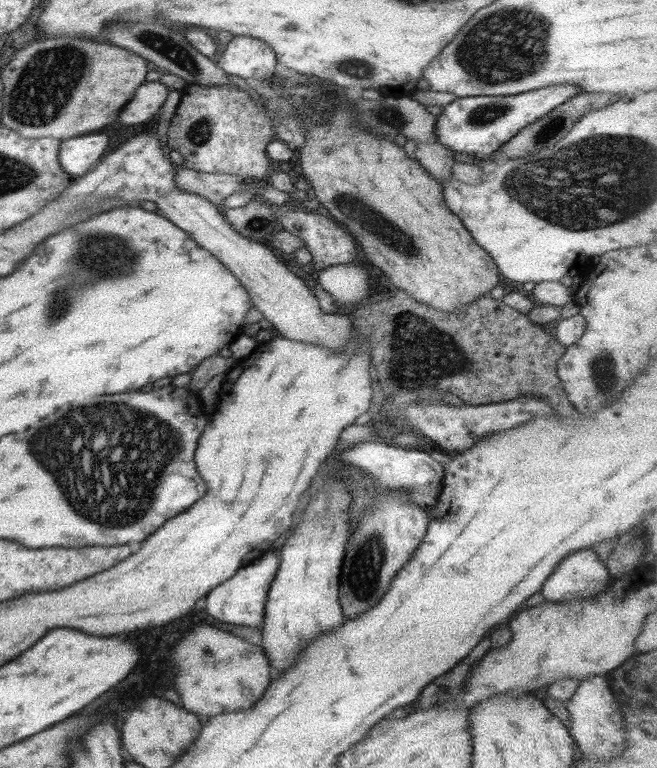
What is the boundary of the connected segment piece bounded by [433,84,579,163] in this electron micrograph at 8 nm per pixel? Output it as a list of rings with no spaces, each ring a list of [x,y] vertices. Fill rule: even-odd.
[[[554,84],[537,90],[530,90],[517,96],[479,96],[479,98],[456,98],[443,107],[434,122],[434,141],[451,152],[469,154],[475,163],[488,160],[504,142],[511,140],[523,126],[545,116],[555,107],[563,104],[570,96],[579,93],[576,86]]]

